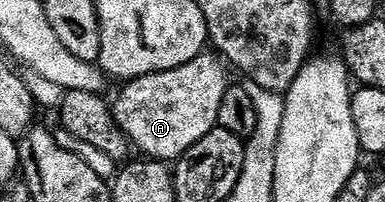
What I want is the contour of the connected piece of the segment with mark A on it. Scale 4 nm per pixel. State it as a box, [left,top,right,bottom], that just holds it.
[110,51,229,163]

